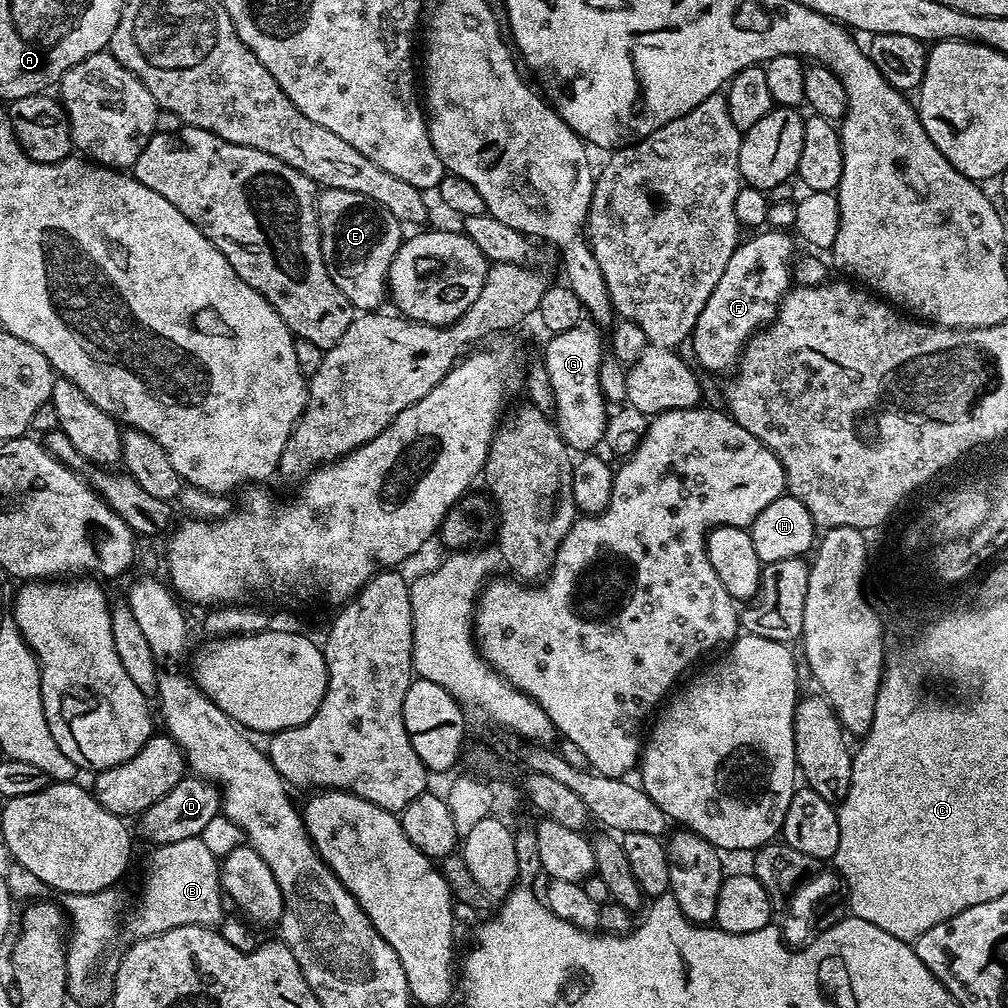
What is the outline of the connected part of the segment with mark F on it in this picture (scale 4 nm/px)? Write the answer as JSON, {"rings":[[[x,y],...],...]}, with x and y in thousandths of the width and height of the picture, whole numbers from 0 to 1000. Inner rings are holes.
{"rings":[[[754,228],[743,233],[743,238],[735,237],[728,252],[724,252],[712,284],[700,296],[700,304],[696,304],[696,312],[687,324],[687,349],[700,368],[725,370],[742,338],[766,320],[787,281],[787,235],[782,233],[778,228]]]}

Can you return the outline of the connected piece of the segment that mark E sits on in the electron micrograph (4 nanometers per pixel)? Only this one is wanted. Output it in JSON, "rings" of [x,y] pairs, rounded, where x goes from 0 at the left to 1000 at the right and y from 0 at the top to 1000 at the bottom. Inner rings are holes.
{"rings":[[[322,187],[313,195],[319,256],[331,284],[343,292],[350,307],[369,312],[385,294],[385,269],[399,241],[399,221],[375,200],[347,188]]]}

